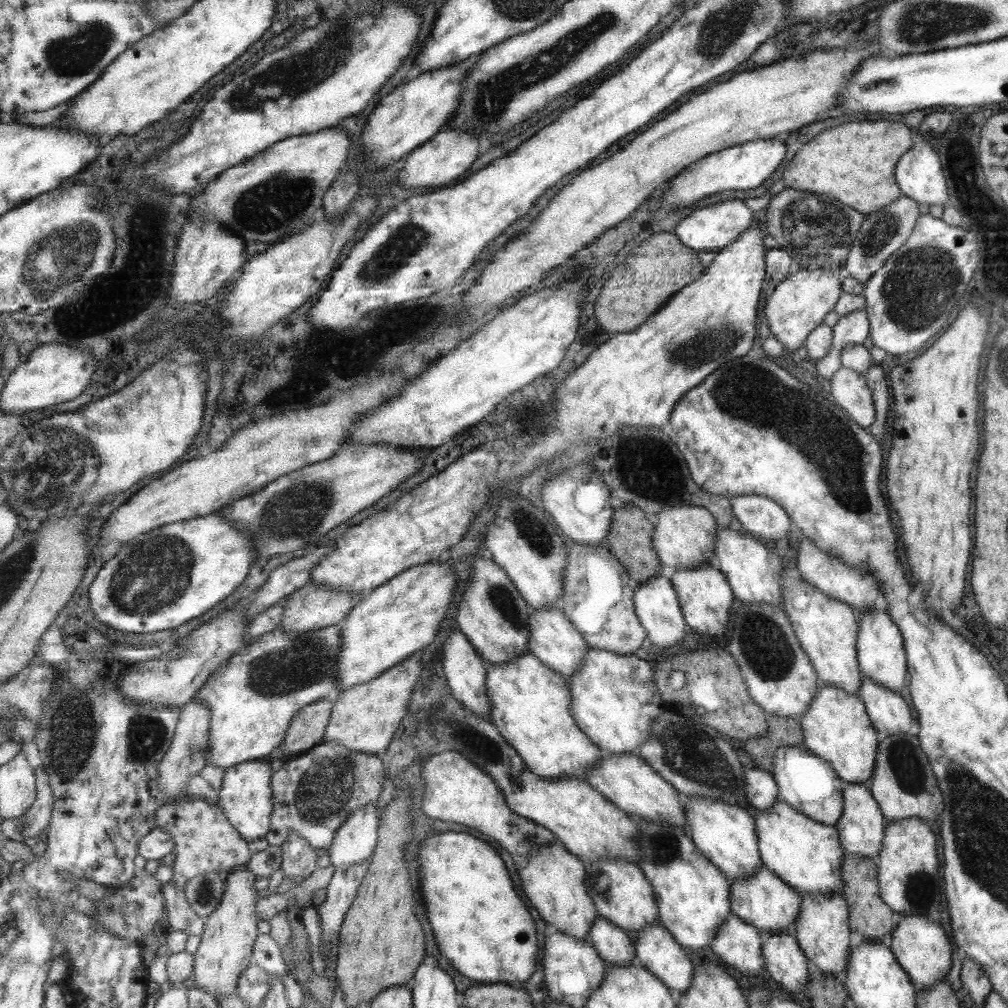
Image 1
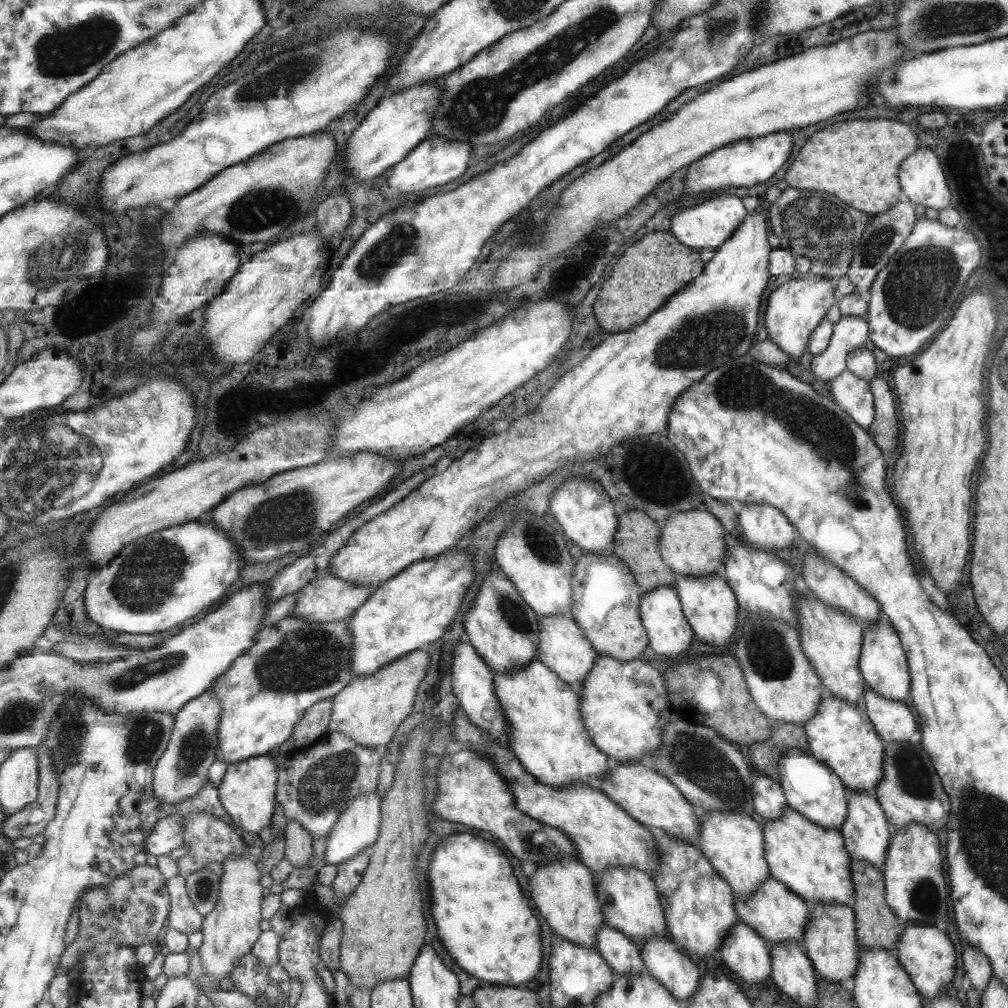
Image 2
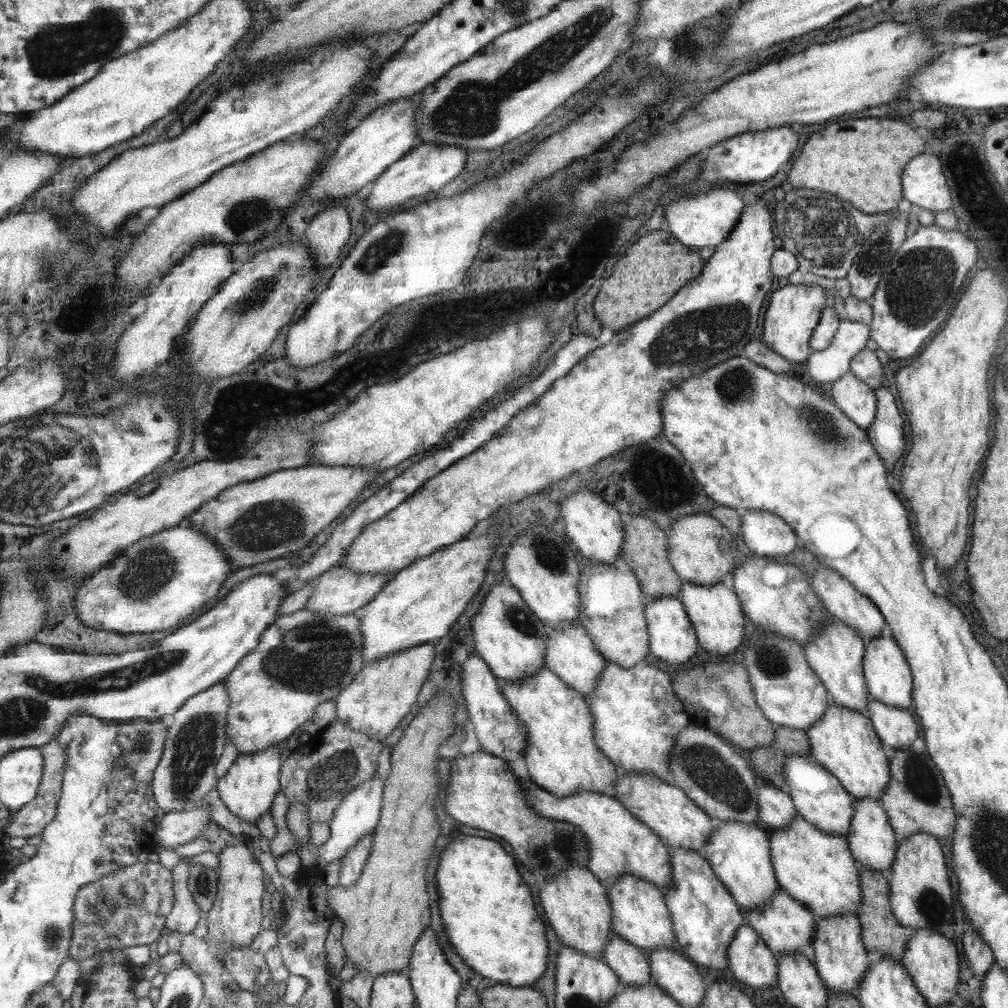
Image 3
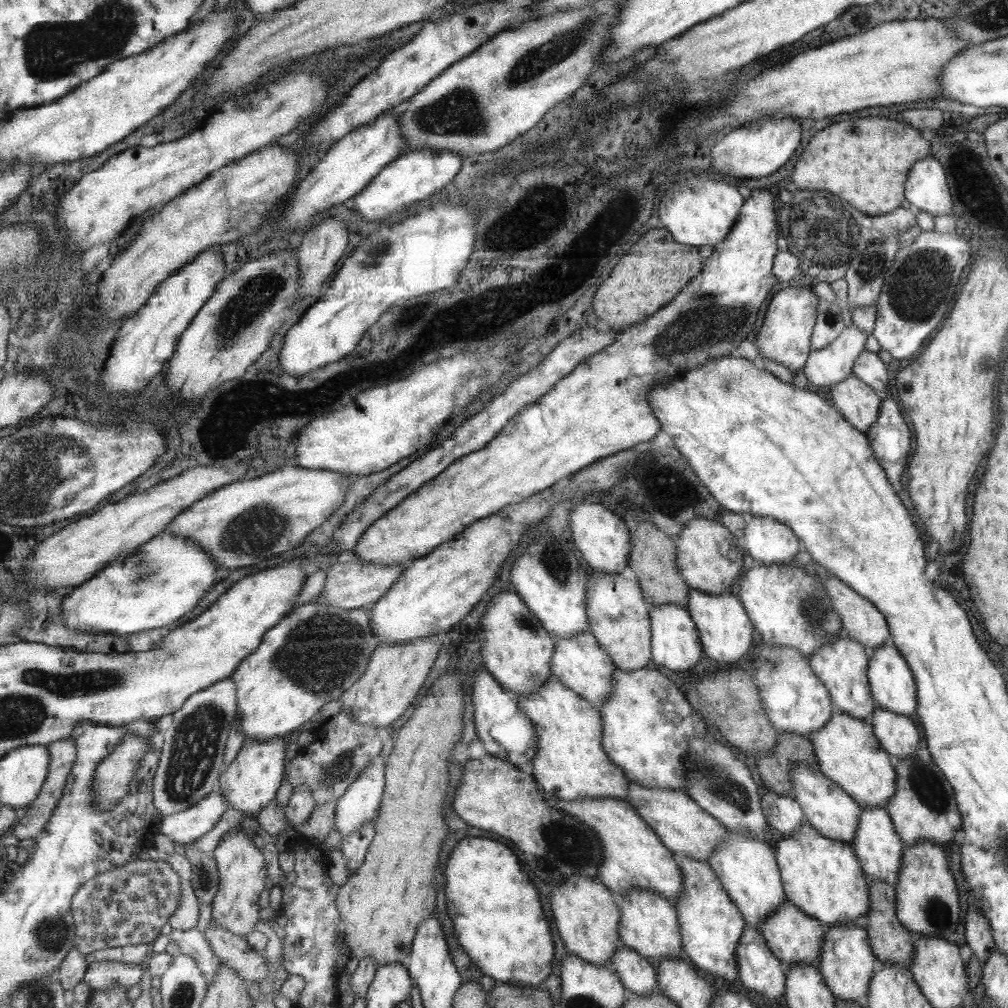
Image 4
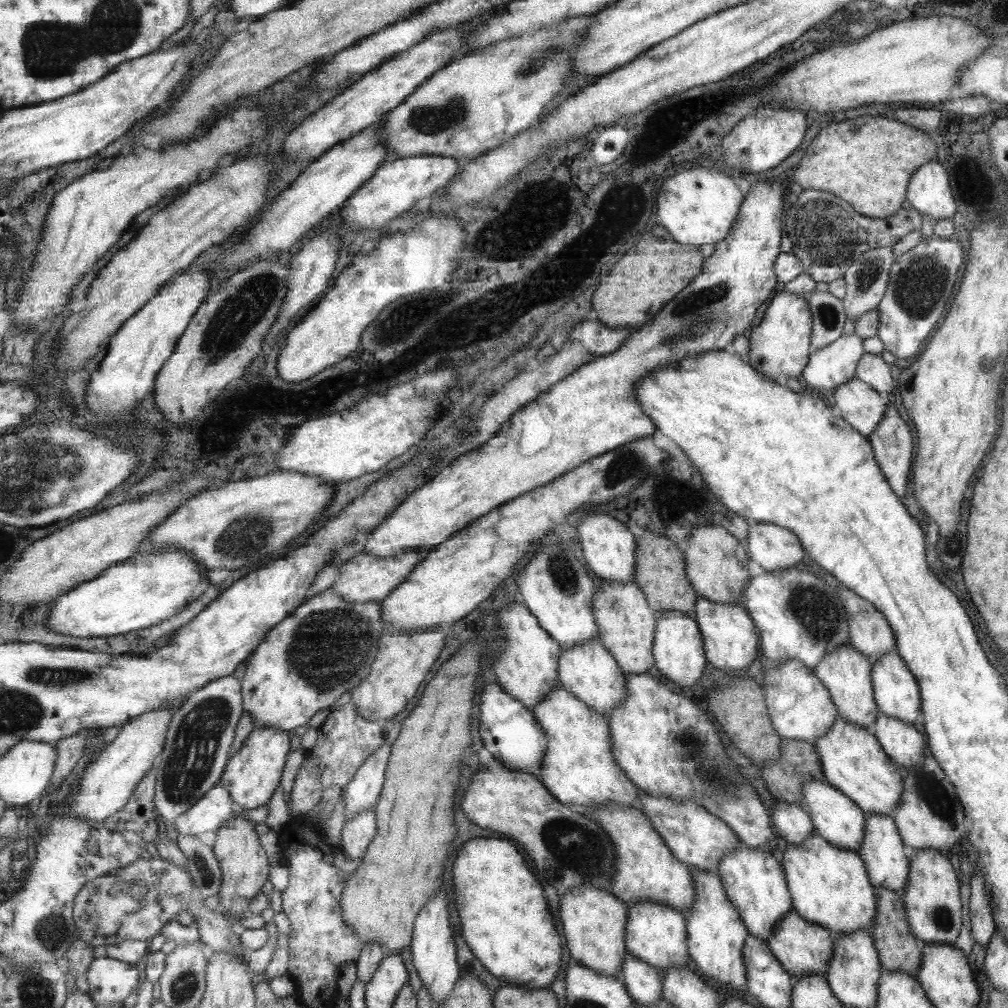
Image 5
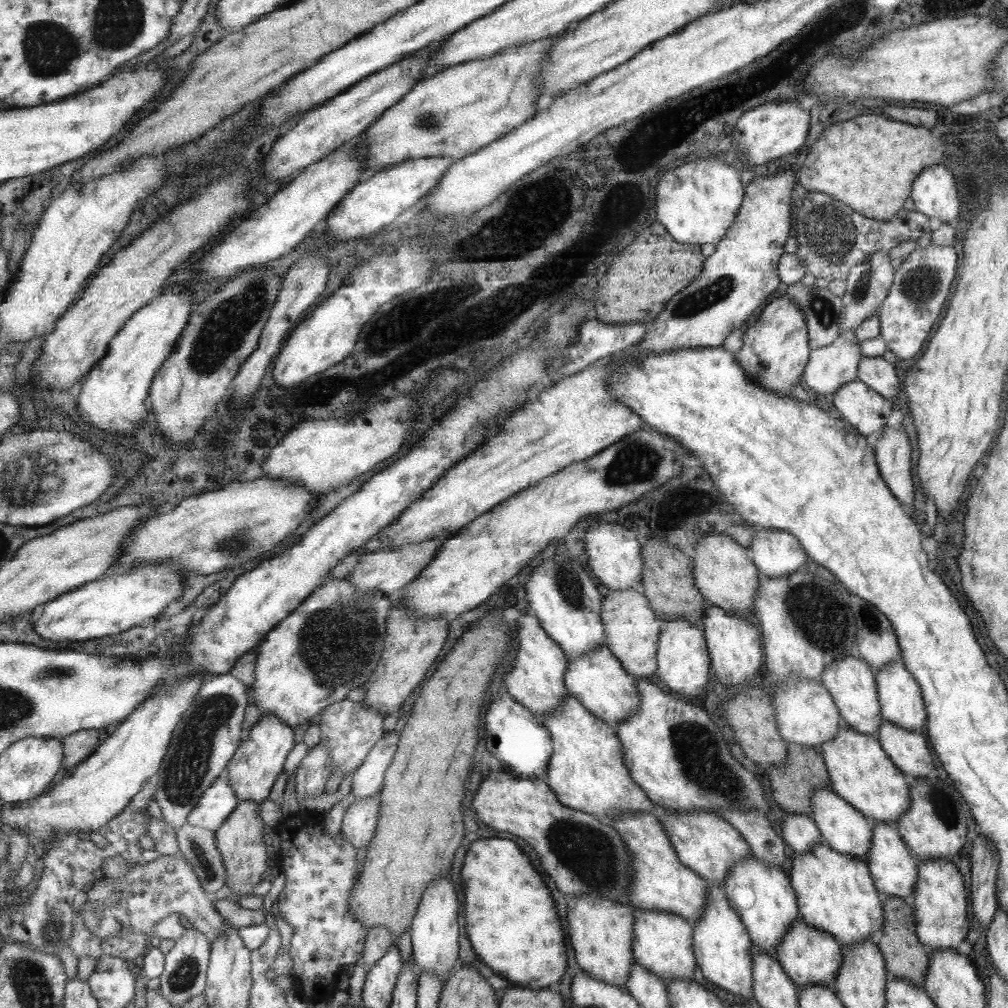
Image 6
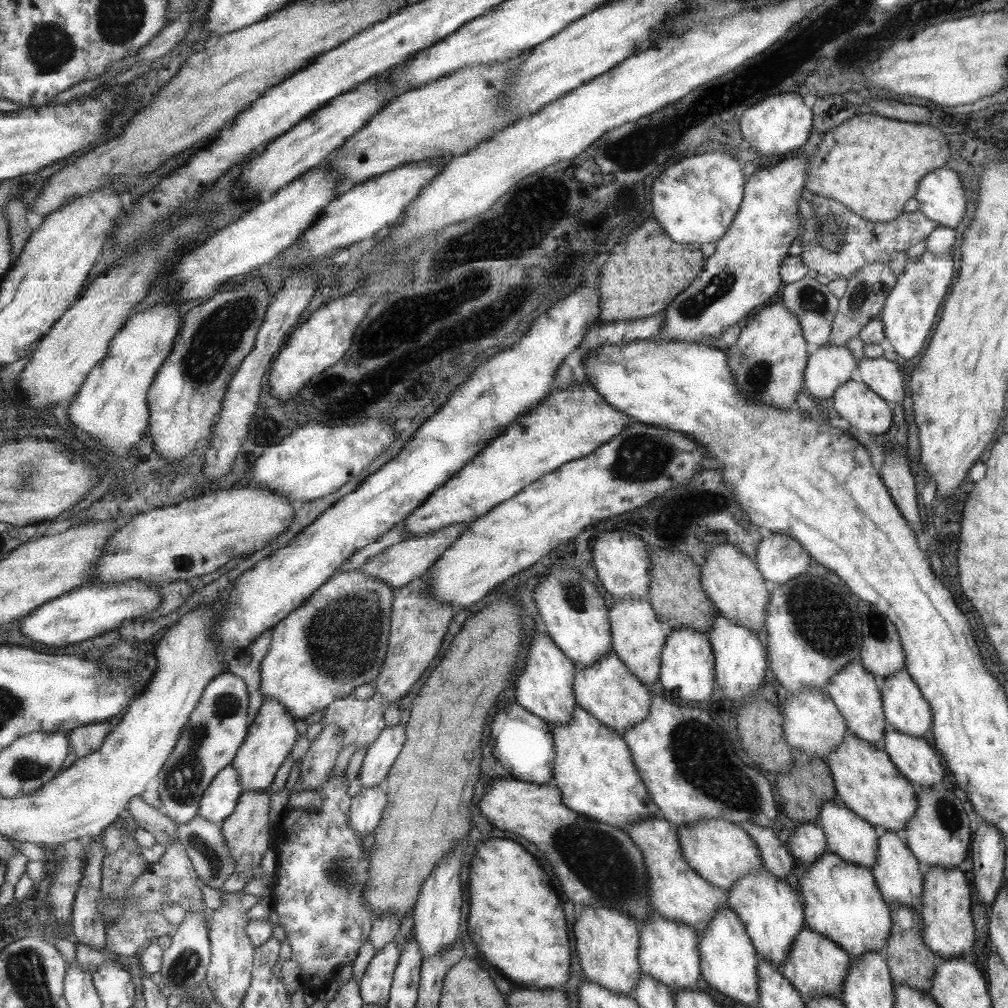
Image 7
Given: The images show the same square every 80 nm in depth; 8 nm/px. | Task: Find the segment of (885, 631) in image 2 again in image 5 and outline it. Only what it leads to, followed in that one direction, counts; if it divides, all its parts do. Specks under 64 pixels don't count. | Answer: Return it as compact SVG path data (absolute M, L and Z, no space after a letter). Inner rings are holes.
M888 652L873 663L872 684L881 714L907 724L917 720L920 687L896 652Z

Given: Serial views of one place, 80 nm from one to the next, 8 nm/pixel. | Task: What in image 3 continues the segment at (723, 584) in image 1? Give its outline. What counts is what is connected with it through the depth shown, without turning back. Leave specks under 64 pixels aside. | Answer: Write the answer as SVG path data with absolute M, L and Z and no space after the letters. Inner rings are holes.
M690 582L682 583L680 588L681 604L684 604L688 619L693 624L697 633L697 640L700 640L702 650L709 654L733 654L743 644L743 611L739 606L739 597L731 590L723 586L723 582L714 584L707 588Z

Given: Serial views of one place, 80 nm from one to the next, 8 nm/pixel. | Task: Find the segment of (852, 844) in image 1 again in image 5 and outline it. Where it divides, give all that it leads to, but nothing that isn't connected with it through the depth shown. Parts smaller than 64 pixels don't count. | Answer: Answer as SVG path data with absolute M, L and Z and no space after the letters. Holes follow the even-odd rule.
M867 814L865 834L859 855L868 871L868 879L873 887L903 892L908 884L910 872L910 852L901 840L892 816L885 814Z

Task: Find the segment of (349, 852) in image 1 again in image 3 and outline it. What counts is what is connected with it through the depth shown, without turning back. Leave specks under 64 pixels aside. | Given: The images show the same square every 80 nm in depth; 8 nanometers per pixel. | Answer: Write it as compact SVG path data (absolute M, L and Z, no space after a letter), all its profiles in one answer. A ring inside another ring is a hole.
M379 774L374 776L374 779L361 783L355 791L349 793L339 807L336 808L335 816L329 824L331 831L330 838L323 844L317 847L319 864L329 864L337 859L342 859L352 849L352 846L357 844L360 838L366 834L371 834L377 831L377 826L382 817L382 806L384 801L384 787L386 781L379 778Z

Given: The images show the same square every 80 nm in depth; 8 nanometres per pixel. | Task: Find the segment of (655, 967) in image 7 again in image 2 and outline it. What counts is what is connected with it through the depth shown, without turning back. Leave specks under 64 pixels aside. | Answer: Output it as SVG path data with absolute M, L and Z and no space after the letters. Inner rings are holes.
M612 866L605 872L593 872L600 901L605 913L606 926L624 933L632 942L647 942L654 936L667 936L664 909L651 874L637 868Z

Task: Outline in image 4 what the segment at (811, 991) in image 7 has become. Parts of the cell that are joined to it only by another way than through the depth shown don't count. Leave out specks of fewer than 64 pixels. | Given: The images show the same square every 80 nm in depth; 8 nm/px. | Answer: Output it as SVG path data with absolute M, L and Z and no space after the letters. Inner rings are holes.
M786 899L784 903L774 910L757 928L759 934L764 938L765 944L780 960L785 970L796 964L807 964L816 966L820 958L820 950L824 943L824 931L826 927L801 912L791 901Z

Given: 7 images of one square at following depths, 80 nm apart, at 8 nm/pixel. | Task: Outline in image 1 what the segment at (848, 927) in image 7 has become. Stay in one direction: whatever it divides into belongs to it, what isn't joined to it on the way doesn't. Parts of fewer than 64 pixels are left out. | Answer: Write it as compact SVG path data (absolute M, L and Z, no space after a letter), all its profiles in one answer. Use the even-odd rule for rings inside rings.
M777 800L767 810L750 810L753 824L756 826L758 848L763 866L776 873L785 884L798 894L842 894L842 856L844 849L840 844L836 829L828 825L817 824L804 813L791 805Z

